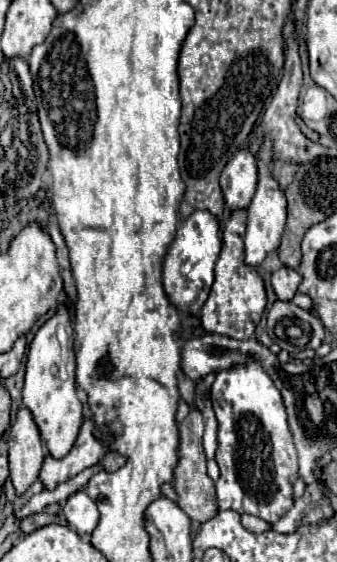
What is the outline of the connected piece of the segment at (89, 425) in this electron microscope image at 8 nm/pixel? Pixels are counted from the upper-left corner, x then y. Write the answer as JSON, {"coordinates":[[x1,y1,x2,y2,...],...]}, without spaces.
{"coordinates":[[93,418,85,420,73,450,65,458,61,458,61,460,55,460,55,458,49,458,49,456,45,458,45,464,41,468,39,480,45,484,47,490,53,490,57,484,71,480,81,470,101,462,103,456,107,452,111,452,109,442,103,440,103,438,97,438,93,434,93,430,95,430]]}

